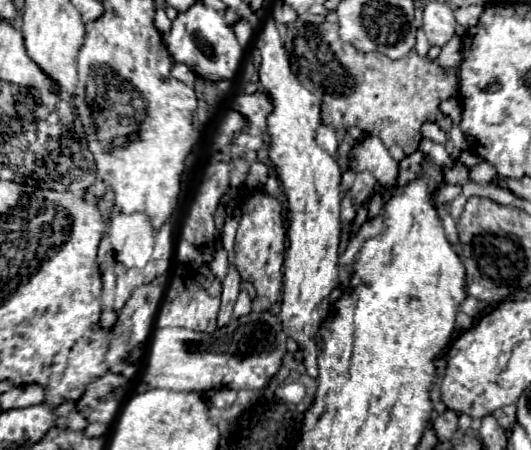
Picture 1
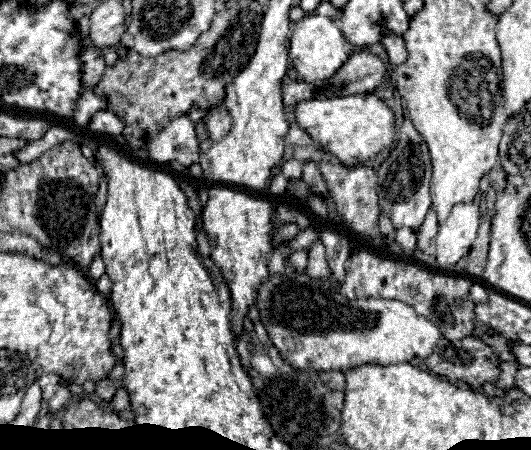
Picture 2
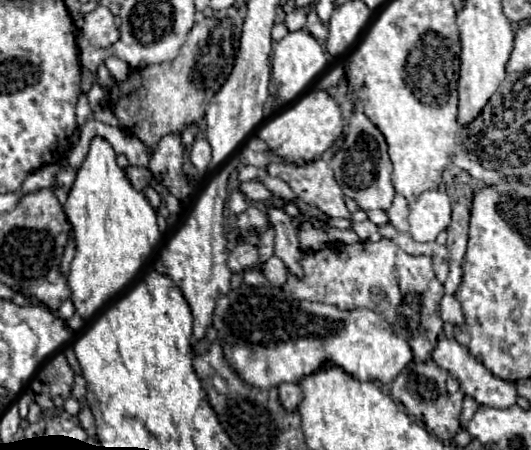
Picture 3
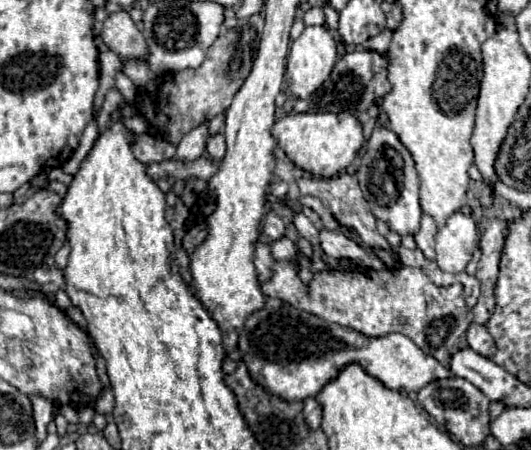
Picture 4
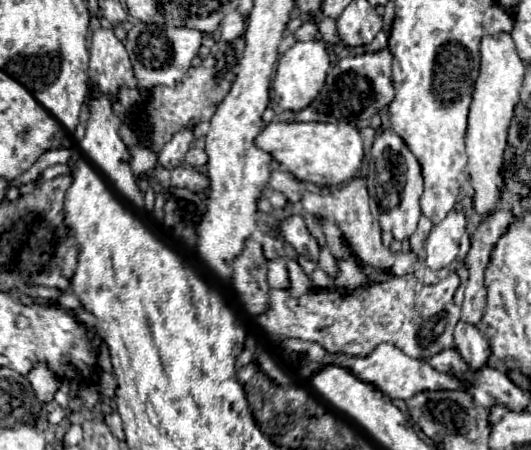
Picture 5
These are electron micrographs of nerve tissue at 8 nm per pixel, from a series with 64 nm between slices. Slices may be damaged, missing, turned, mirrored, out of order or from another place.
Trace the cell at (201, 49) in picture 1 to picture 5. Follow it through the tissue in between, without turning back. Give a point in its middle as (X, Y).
(358, 24)

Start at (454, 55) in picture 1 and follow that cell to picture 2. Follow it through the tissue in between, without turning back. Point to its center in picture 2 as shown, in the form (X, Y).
(92, 62)

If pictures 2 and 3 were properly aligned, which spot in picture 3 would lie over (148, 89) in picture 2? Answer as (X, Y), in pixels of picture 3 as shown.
(137, 103)

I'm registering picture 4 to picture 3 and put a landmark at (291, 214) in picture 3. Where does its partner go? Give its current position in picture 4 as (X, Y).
(323, 235)

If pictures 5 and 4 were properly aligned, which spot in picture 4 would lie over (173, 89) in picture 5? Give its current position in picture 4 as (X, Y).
(199, 67)

